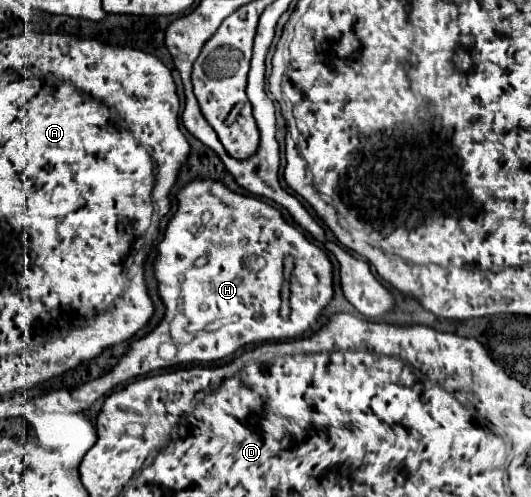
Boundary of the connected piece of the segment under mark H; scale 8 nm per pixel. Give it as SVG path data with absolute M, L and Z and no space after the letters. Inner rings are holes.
M194 180L178 192L178 210L172 216L172 220L168 222L166 236L158 248L160 248L160 254L154 262L154 268L156 268L158 292L166 304L164 320L148 336L132 342L130 352L102 378L92 380L72 392L66 392L66 390L52 392L50 404L48 404L50 410L60 408L64 412L80 412L80 410L86 410L88 406L92 406L98 398L110 394L120 384L124 384L132 378L144 376L152 370L168 368L168 366L182 364L182 362L216 362L216 360L234 356L244 346L296 338L312 328L312 324L316 322L322 308L334 296L332 264L330 264L324 250L320 250L316 244L306 240L300 229L288 224L280 216L280 212L276 208L272 208L270 204L266 204L264 200L234 194L224 184L214 182L214 180ZM204 254L208 256L208 262L204 266L196 266L196 260L202 258ZM286 256L294 258L294 266L288 276L284 276L284 258ZM286 280L288 280L288 288L290 288L290 302L288 302L290 312L286 316L282 316L280 304L282 304L282 286ZM178 312L190 320L190 326L186 328L186 332L190 334L190 342L186 342L186 344L176 342L170 334L170 322ZM218 320L220 320L220 324L216 324L216 328L212 330L212 324ZM164 342L176 344L178 352L176 352L174 360L164 360L158 356L158 346ZM62 394L70 396L70 400L68 398L58 400L58 396L62 396Z

